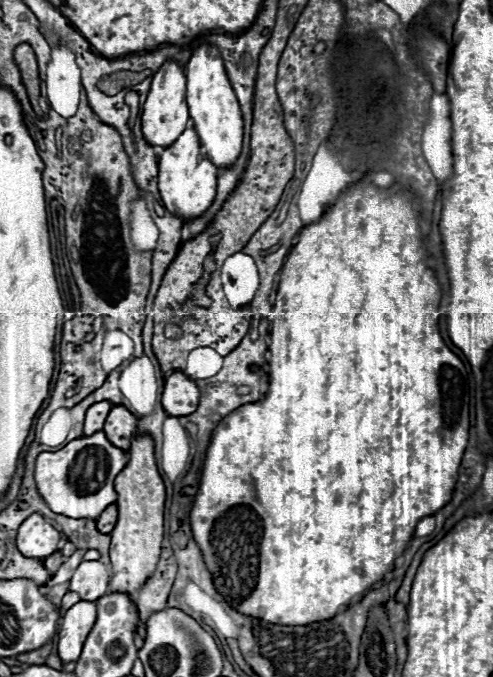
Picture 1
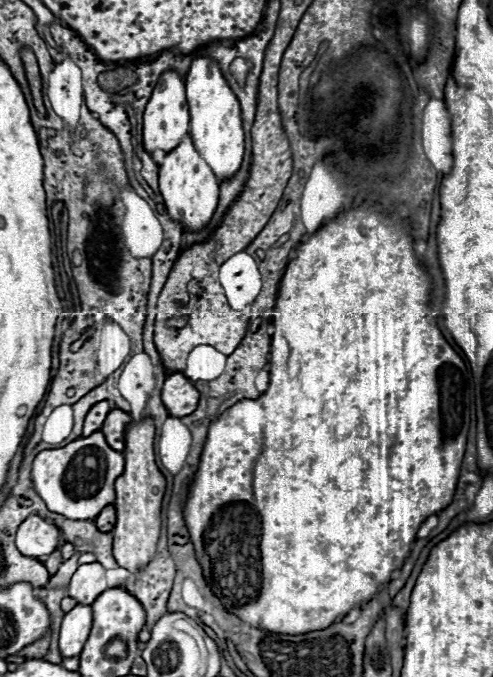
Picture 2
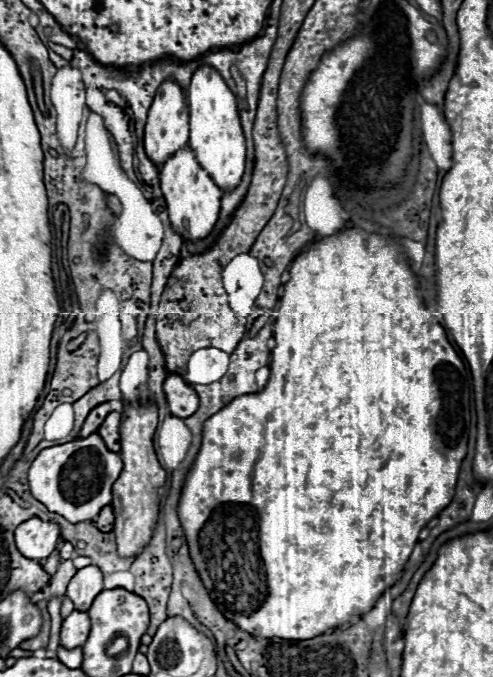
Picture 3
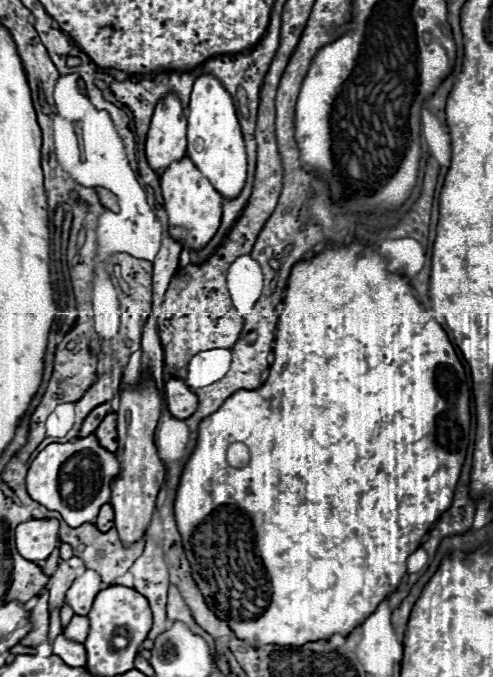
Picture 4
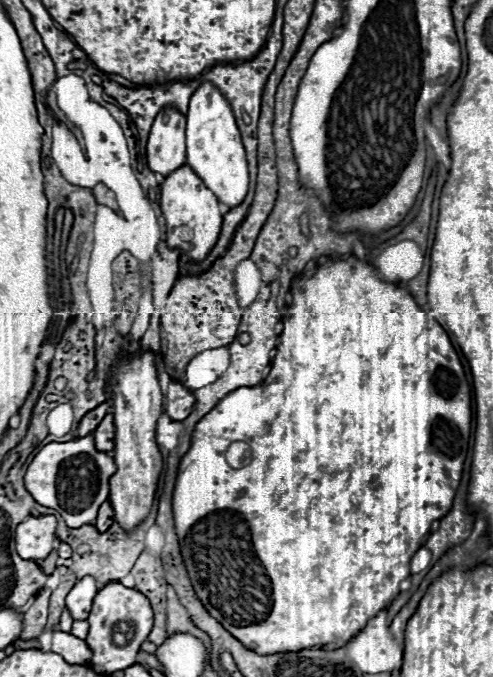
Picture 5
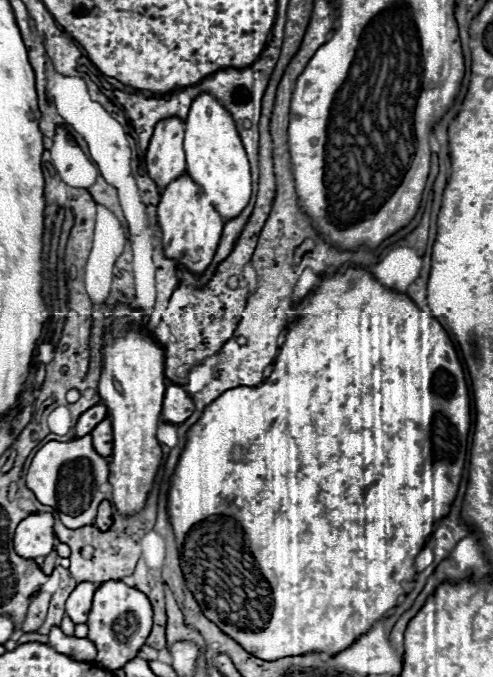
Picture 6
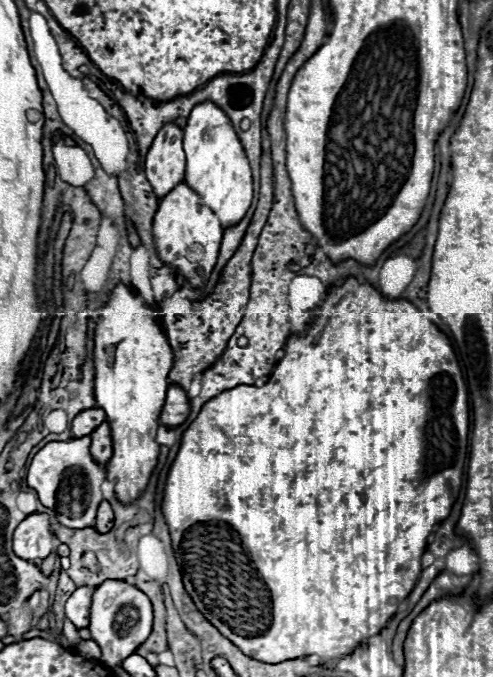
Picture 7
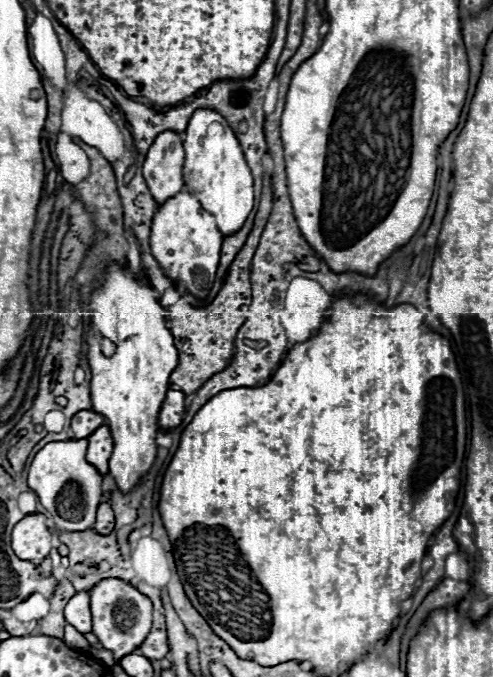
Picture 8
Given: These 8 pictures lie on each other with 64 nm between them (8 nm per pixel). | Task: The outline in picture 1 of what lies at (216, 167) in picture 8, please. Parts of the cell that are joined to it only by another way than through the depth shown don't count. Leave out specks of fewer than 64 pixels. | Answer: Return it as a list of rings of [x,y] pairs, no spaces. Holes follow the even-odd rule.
[[[202,42],[198,48],[194,48],[186,64],[186,78],[188,78],[186,102],[202,146],[206,148],[210,160],[218,168],[234,164],[242,150],[242,112],[236,94],[230,86],[230,80],[226,76],[224,60],[218,48],[208,42]]]

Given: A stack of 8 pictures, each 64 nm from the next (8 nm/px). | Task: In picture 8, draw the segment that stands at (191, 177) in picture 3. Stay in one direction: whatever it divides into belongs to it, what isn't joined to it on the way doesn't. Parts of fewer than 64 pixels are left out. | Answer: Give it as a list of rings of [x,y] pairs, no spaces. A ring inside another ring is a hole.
[[[180,192],[160,204],[158,212],[154,214],[150,248],[158,264],[162,264],[166,276],[170,276],[174,282],[184,282],[184,286],[196,298],[206,298],[218,268],[222,238],[224,236],[218,230],[214,216],[206,212],[192,194]]]

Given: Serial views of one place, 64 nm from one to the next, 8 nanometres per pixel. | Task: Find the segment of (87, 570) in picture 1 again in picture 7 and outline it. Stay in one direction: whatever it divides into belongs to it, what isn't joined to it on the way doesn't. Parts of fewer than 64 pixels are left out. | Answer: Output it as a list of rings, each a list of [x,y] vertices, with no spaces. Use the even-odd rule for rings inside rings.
[[[80,586],[80,588],[74,590],[74,594],[66,602],[66,618],[76,628],[86,628],[88,626],[92,592],[94,592],[94,586]]]

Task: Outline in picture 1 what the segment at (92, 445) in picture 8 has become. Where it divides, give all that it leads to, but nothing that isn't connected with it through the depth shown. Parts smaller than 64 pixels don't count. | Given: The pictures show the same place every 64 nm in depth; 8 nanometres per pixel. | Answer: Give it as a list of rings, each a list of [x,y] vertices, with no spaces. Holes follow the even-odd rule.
[[[114,406],[106,418],[106,424],[104,424],[104,432],[106,432],[106,438],[122,448],[122,450],[128,450],[138,428],[136,428],[136,418],[124,408],[124,406]]]

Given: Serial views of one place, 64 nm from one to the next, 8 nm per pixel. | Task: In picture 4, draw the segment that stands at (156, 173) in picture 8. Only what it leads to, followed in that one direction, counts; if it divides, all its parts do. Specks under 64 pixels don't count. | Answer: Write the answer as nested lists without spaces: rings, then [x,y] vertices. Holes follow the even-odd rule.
[[[166,94],[154,108],[146,134],[146,158],[154,170],[164,170],[186,154],[186,112],[176,94]]]

